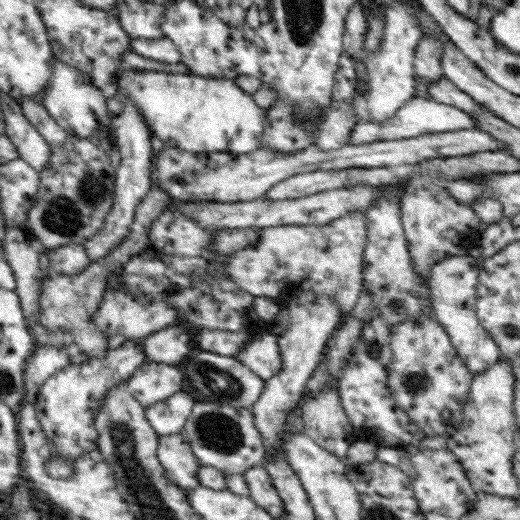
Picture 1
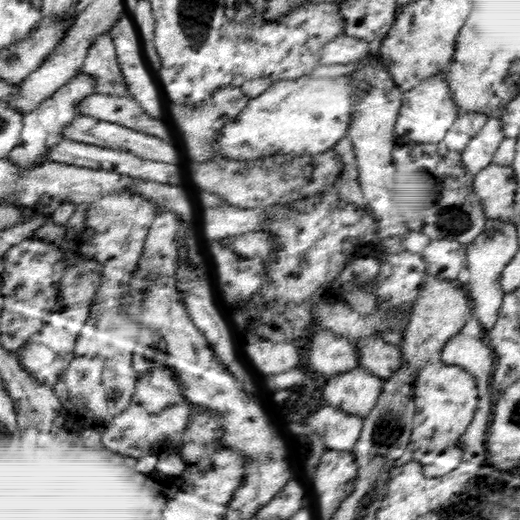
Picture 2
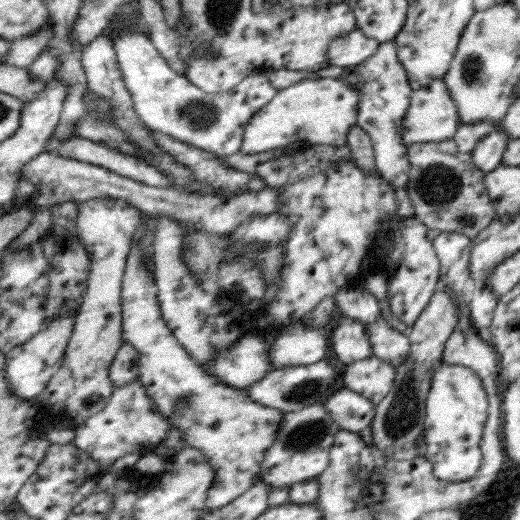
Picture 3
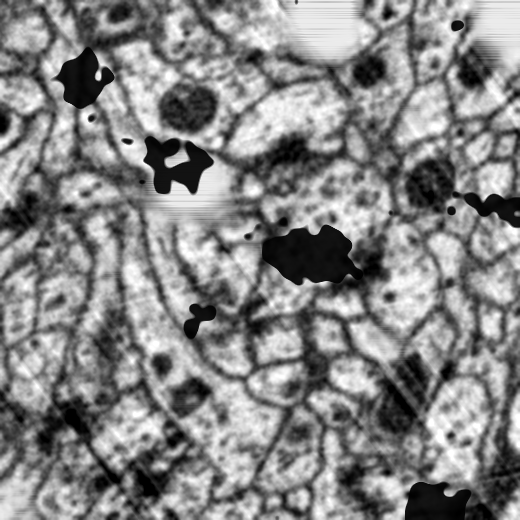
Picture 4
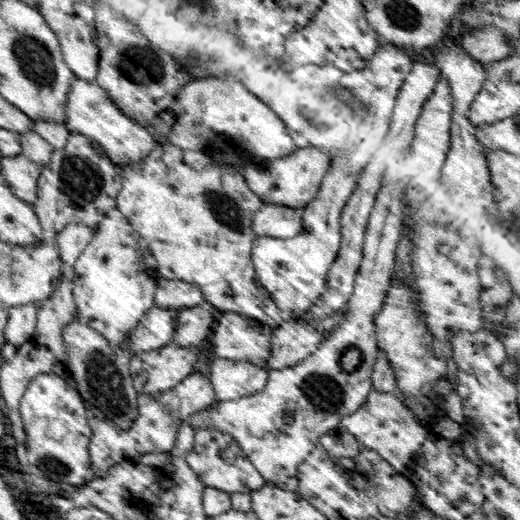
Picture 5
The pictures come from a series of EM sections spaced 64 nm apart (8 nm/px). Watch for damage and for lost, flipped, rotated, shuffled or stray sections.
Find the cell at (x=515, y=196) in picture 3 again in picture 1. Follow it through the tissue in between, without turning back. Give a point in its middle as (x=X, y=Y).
(x=16, y=182)

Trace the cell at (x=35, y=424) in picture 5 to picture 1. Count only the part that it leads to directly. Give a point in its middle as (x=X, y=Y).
(x=66, y=401)

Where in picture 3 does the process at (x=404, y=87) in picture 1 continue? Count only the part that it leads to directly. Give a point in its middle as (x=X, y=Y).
(x=169, y=103)

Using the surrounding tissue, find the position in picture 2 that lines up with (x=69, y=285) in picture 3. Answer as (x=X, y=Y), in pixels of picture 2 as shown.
(x=80, y=279)

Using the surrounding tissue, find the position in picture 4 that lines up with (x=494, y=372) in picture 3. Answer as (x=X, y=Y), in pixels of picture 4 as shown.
(x=501, y=381)

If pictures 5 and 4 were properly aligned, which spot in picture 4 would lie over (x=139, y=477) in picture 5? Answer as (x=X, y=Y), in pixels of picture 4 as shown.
(x=373, y=481)

